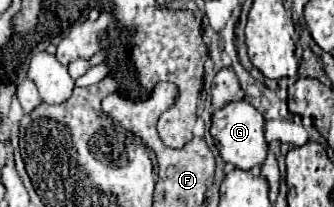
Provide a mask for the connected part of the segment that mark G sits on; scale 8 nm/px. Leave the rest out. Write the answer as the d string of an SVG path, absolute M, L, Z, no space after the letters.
M236 100L216 110L212 114L210 134L216 140L216 148L226 164L232 164L240 170L252 170L264 164L268 150L268 144L264 140L264 118L248 100Z

